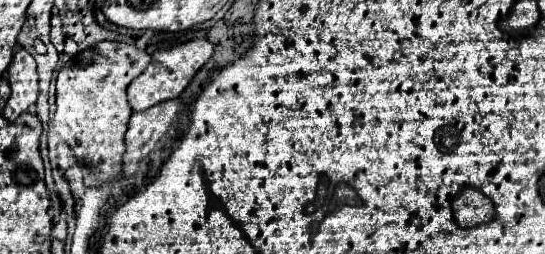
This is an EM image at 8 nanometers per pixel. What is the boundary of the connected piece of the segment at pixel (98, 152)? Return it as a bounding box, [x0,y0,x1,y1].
[53,42,151,186]

